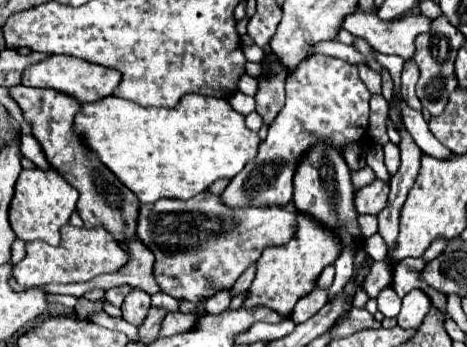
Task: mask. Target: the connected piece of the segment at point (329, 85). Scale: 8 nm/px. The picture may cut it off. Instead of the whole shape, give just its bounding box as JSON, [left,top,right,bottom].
[221,55,371,207]

